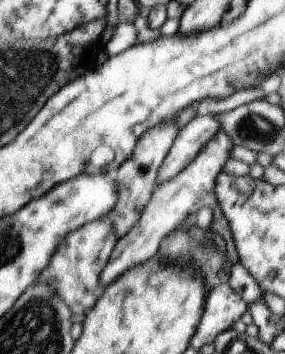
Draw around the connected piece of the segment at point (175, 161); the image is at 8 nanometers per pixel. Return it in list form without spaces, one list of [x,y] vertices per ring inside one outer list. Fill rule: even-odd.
[[[198,114],[192,118],[181,128],[178,136],[174,139],[164,162],[159,168],[157,184],[164,184],[164,182],[178,176],[198,156],[202,146],[206,146],[206,142],[214,134],[218,134],[220,130],[220,122],[216,120],[214,115]]]

